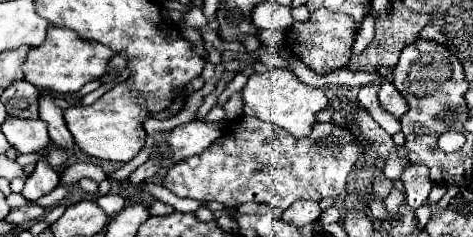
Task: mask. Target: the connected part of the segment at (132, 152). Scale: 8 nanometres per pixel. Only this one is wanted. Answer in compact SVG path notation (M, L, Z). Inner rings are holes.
M125 82L115 84L91 106L65 108L65 122L77 146L89 156L113 162L129 162L131 158L137 156L137 152L145 144L143 124L147 118L149 110L145 104L145 96L141 92L137 94L137 90L131 90Z

